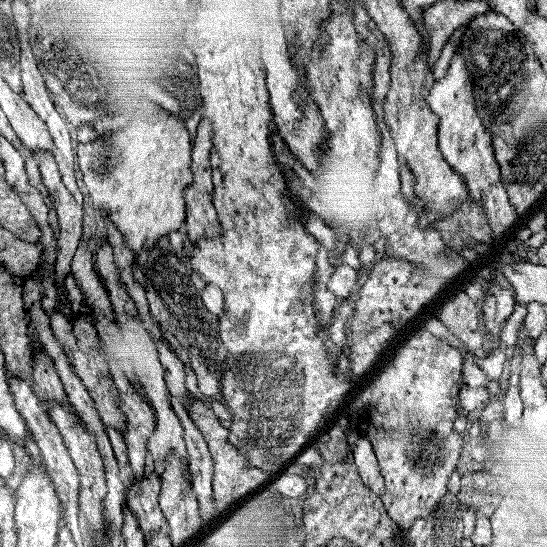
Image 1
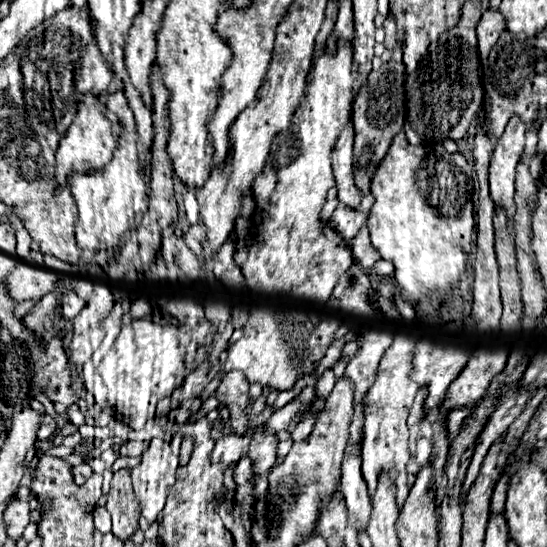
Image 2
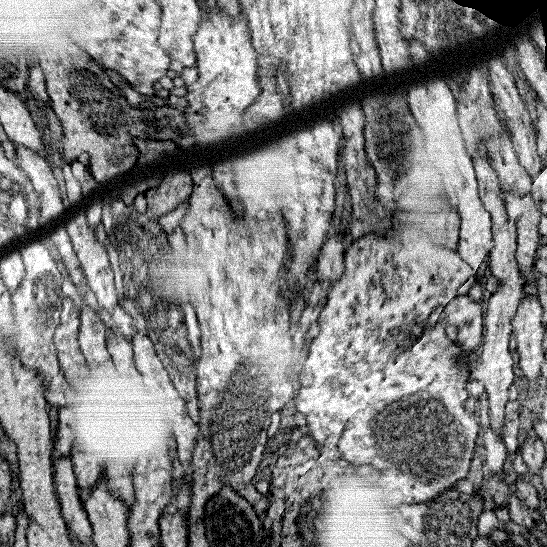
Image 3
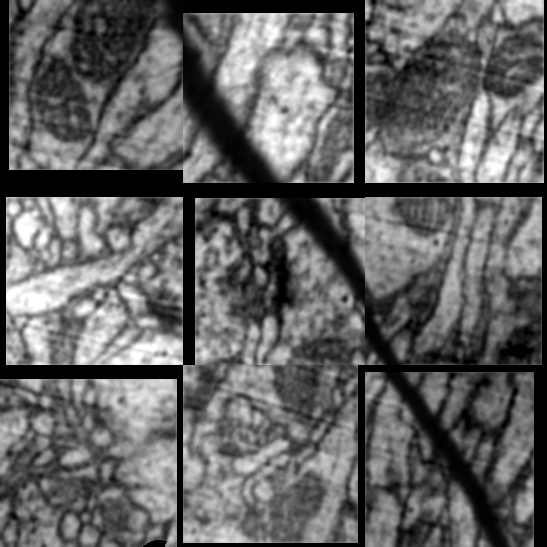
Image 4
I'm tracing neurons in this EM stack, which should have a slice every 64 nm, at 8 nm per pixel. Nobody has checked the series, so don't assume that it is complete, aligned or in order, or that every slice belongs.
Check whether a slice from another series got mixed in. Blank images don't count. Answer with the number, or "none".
none

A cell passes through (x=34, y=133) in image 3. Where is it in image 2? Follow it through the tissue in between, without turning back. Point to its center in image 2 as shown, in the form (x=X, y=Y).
(x=505, y=156)

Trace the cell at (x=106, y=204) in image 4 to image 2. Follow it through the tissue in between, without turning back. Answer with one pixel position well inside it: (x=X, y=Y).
(x=34, y=91)

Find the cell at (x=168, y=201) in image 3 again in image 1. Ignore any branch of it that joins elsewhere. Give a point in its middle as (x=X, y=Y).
(x=200, y=218)

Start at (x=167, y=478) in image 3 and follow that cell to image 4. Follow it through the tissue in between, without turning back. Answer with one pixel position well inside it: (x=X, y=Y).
(x=379, y=540)

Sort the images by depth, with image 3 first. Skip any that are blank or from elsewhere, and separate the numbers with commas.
3, 1, 4, 2

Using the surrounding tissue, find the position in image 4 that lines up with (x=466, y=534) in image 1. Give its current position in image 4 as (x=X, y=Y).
(x=85, y=534)

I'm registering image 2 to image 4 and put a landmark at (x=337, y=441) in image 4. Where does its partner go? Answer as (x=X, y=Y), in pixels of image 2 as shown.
(x=331, y=418)

